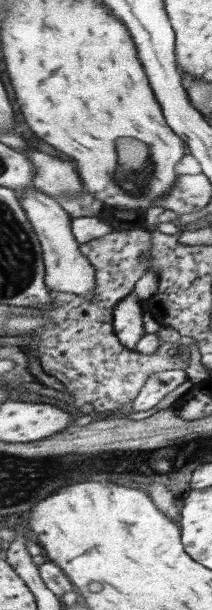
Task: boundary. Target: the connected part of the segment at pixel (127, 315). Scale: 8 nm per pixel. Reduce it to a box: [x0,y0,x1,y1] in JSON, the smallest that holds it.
[114,293,147,350]

